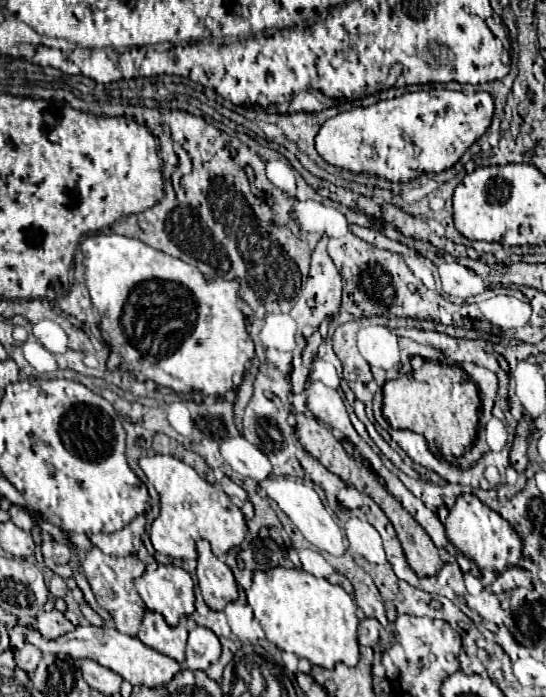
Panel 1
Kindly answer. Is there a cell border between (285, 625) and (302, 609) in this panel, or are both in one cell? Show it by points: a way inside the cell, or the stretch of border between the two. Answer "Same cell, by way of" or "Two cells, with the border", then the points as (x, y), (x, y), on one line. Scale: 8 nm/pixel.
Same cell, by way of (295, 619)

